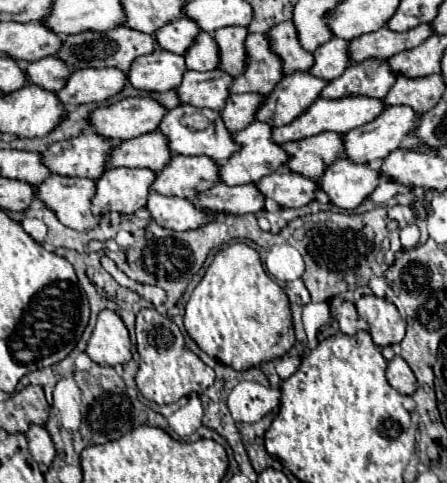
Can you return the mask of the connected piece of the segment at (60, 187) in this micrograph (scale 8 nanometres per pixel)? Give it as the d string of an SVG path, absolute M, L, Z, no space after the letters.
M53 174L41 186L37 186L35 194L65 226L73 230L85 232L99 224L99 214L91 212L91 200L95 194L95 180L91 178Z

